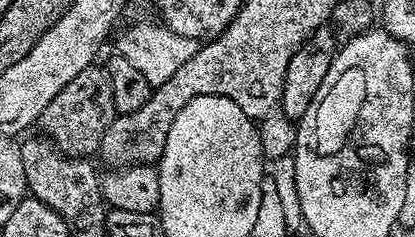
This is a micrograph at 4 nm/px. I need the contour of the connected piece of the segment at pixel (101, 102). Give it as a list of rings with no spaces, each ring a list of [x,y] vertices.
[[[94,64],[83,68],[47,108],[43,108],[39,123],[40,133],[48,138],[57,151],[66,154],[68,158],[89,158],[96,155],[101,148],[103,132],[117,117],[115,108],[115,96],[111,92],[111,80],[109,79],[108,69]]]

